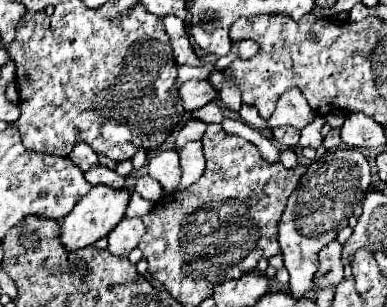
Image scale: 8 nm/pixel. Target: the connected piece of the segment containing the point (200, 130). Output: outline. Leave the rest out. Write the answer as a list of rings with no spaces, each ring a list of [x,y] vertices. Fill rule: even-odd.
[[[196,118],[188,120],[188,122],[182,126],[182,130],[178,132],[176,148],[184,146],[184,144],[190,142],[190,140],[202,140],[202,136],[206,134],[206,126],[208,126],[208,124],[202,122],[202,120],[196,120]]]

